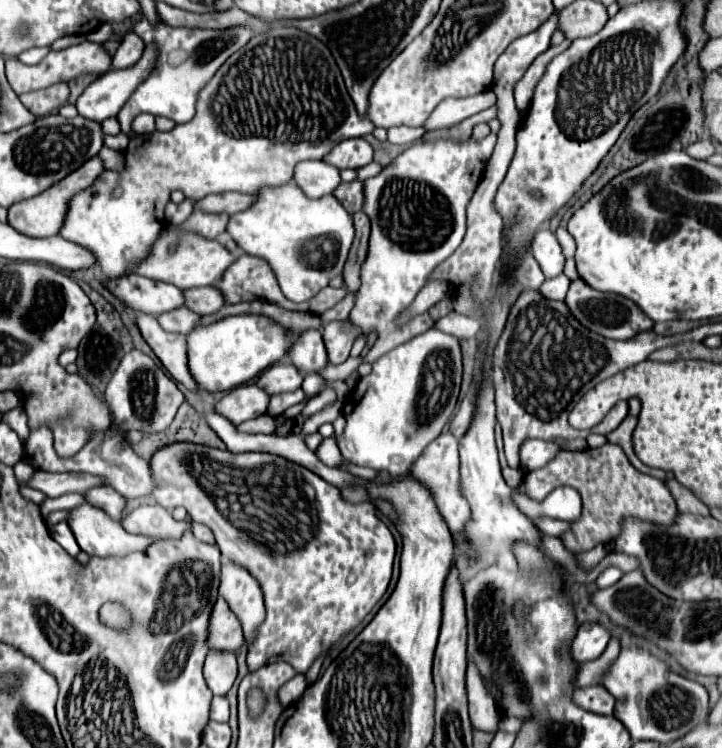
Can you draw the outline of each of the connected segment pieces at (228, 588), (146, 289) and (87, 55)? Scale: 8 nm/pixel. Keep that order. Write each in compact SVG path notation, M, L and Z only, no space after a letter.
M224 561L220 571L218 593L226 599L228 607L234 609L234 615L242 623L246 645L254 643L254 635L260 623L264 621L262 591L256 579L236 563Z
M122 275L122 279L114 283L114 287L110 287L110 283L104 283L104 287L124 305L150 315L160 315L164 311L182 307L184 303L180 289L142 275Z
M84 41L80 45L72 45L68 49L62 49L62 51L50 51L38 65L24 65L18 59L6 59L6 77L12 85L12 89L18 95L22 95L22 93L28 93L28 91L46 89L46 87L50 87L54 83L60 83L60 81L70 81L70 79L80 77L84 73L104 75L106 71L110 71L110 63L112 63L112 57L110 57L110 53L106 51L104 45Z

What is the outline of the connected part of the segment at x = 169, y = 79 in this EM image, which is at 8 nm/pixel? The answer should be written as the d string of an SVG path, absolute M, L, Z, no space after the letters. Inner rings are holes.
M142 19L132 29L144 43L156 41L160 47L160 55L152 75L138 85L138 89L132 93L132 97L126 101L126 105L118 113L120 127L130 137L134 137L134 131L130 129L130 125L138 113L162 115L172 119L174 123L190 121L196 113L194 107L196 107L198 91L210 81L210 77L232 53L242 49L254 37L254 33L248 27L230 27L226 31L166 27L166 25L154 27L152 23L148 23L148 19Z

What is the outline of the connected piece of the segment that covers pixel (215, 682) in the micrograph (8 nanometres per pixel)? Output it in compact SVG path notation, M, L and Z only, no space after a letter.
M222 651L208 653L204 663L204 677L214 695L226 695L234 685L236 675L238 675L236 655Z

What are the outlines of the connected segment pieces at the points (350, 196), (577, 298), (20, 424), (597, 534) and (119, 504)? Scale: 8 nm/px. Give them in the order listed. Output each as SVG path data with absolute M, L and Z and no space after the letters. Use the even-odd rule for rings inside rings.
M354 179L350 183L340 183L336 189L334 189L334 197L342 203L342 207L352 215L356 211L362 209L362 203L364 203L364 187L362 187L362 181Z
M576 279L570 283L570 289L566 293L566 305L570 307L570 313L590 331L608 337L608 339L632 339L634 335L652 329L654 321L650 321L650 317L646 313L640 311L640 307L636 303L632 303L630 299L616 295L616 293L602 293L592 289L590 285L586 285L582 279Z
M16 407L16 409L8 411L8 413L4 413L2 421L10 429L14 429L22 441L26 441L26 435L30 435L30 431L28 431L28 419L26 419L26 413L24 413L22 407Z
M604 443L598 449L584 451L560 449L556 457L544 467L528 471L524 475L524 483L526 495L536 501L542 501L550 491L554 491L560 485L570 485L580 493L584 503L582 515L574 523L574 527L570 527L570 531L562 535L562 543L572 553L590 551L598 543L610 543L618 537L618 533L622 531L622 523L630 517L642 519L646 523L670 525L674 523L678 513L676 502L670 497L666 485L656 477L636 471L626 459L624 451L612 443ZM550 477L554 479L550 481Z
M94 487L84 497L90 505L104 509L112 519L116 519L116 521L122 519L126 499L122 495L118 495L118 491L114 491L112 487Z

